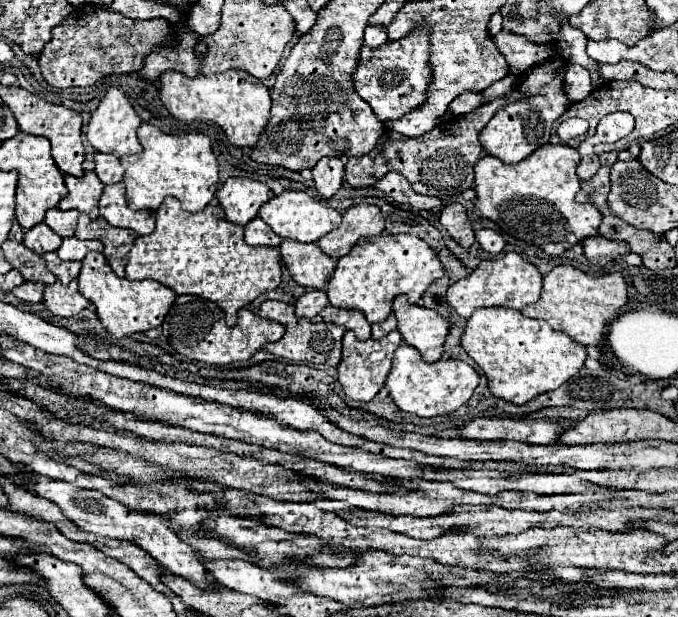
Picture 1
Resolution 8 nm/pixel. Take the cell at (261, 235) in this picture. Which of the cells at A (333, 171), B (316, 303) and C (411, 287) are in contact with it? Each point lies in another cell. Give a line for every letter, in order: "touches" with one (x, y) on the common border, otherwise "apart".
A: apart
B: apart
C: apart

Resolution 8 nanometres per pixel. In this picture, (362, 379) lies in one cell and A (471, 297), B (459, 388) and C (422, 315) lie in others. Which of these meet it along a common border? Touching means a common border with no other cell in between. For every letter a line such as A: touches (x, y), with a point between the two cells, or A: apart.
A: apart
B: touches (391, 364)
C: touches (400, 334)

